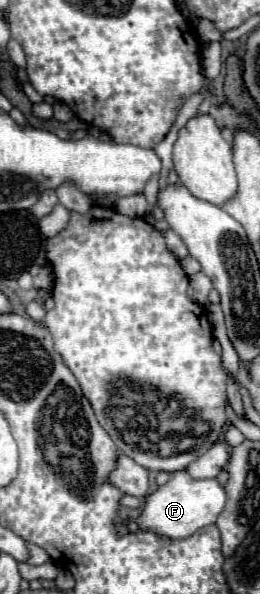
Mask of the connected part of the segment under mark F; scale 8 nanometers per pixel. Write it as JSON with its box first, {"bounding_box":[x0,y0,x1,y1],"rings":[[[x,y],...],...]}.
{"bounding_box":[124,471,226,539],"rings":[[[178,471],[170,477],[166,485],[160,485],[144,499],[144,509],[138,519],[130,519],[124,525],[128,525],[130,533],[154,531],[170,539],[184,539],[190,537],[194,531],[212,525],[224,505],[226,491],[216,479],[192,479],[190,475],[186,475],[186,471]]]}

